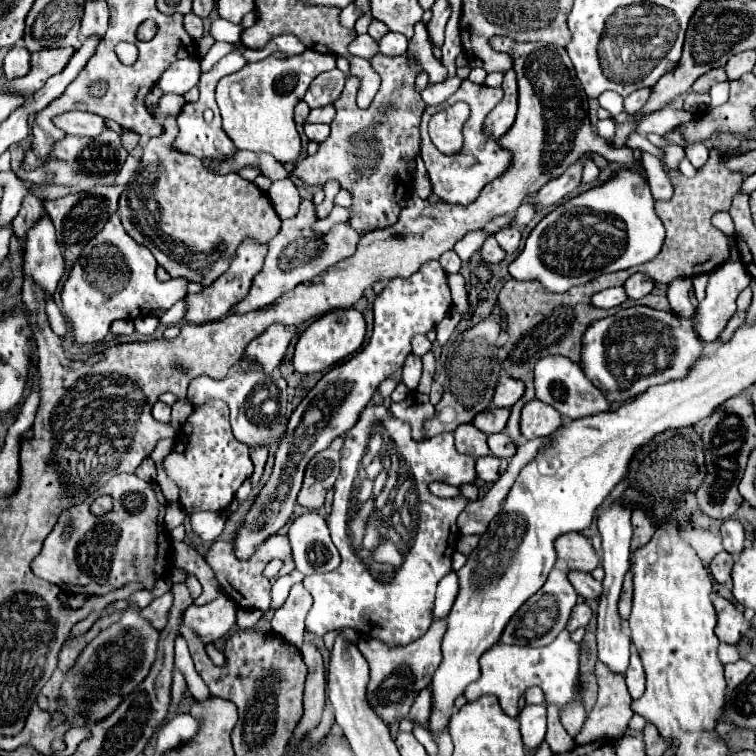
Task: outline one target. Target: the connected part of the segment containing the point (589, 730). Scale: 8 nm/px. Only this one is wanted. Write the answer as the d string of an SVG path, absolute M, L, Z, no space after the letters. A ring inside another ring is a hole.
M596 659L596 665L594 665L594 675L596 675L596 681L598 681L598 701L592 709L592 713L588 715L582 731L578 733L576 737L576 743L578 745L584 745L584 743L592 743L596 739L604 739L604 737L610 737L610 739L616 739L620 735L626 733L628 729L628 723L632 719L632 697L628 693L628 687L626 687L626 677L622 673L614 675L612 671L608 671L608 665L600 665L600 659Z

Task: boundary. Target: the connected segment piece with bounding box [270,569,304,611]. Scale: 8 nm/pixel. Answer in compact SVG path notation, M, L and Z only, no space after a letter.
M294 569L292 573L284 575L284 577L278 577L276 583L272 585L272 605L270 605L270 611L276 611L278 607L282 607L284 601L288 599L290 587L292 587L294 583L302 581L302 579L304 579L304 575L302 575L300 571L296 571L296 569Z

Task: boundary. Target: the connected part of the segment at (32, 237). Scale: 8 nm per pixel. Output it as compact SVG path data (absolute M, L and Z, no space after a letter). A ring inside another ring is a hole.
M44 213L40 217L40 221L36 221L36 225L32 225L32 229L28 231L28 239L26 239L26 247L24 247L24 265L22 265L22 273L24 277L30 277L36 285L40 285L40 289L44 289L44 303L46 303L46 315L48 315L48 323L52 327L52 331L60 337L64 337L68 333L68 323L64 319L64 315L60 313L60 309L54 303L54 293L56 287L62 279L66 271L66 263L64 263L64 253L58 247L56 241L56 231L54 225L48 217L48 213Z

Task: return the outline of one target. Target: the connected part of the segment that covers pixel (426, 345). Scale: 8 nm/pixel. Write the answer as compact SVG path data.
M416 335L416 337L412 339L412 353L418 355L418 357L422 357L424 353L428 353L430 347L432 347L432 343L428 341L426 335Z

